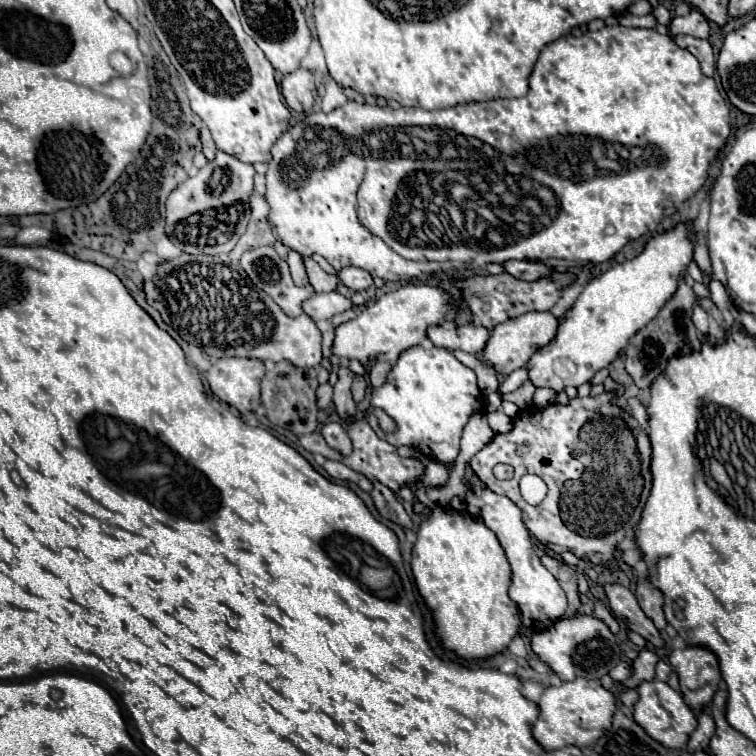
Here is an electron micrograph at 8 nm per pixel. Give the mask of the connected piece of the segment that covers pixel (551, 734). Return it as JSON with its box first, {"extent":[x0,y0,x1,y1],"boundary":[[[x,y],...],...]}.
{"extent":[532,677,616,751],"boundary":[[[584,677],[562,683],[560,687],[548,687],[538,701],[540,717],[532,727],[532,735],[544,751],[556,751],[568,745],[592,745],[604,731],[610,729],[612,715],[616,711],[614,701],[614,695],[606,691],[598,681],[588,681]]]}

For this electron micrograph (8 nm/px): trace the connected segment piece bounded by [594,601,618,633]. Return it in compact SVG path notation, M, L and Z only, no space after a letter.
M596 601L596 605L594 605L594 615L596 615L600 621L604 621L604 623L610 627L612 633L618 633L618 623L616 623L616 619L612 617L610 609L608 609L602 601Z

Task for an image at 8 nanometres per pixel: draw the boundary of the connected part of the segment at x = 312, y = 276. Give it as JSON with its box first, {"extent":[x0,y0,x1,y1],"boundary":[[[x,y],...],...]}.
{"extent":[304,259,338,291],"boundary":[[[304,259],[304,267],[314,291],[334,291],[338,285],[338,275],[328,275],[314,259]]]}

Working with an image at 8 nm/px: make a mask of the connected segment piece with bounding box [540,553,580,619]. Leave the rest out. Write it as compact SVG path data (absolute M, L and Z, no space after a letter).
M542 553L540 555L542 559L542 565L556 577L556 581L560 583L560 587L566 591L566 597L568 597L568 611L564 615L564 619L570 619L576 615L578 607L580 607L580 597L578 597L578 573L574 567L566 565L564 561L560 559L554 559L550 557L548 553Z

